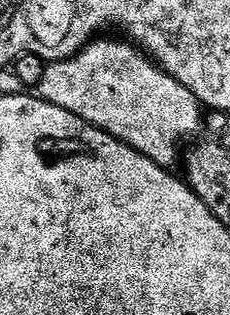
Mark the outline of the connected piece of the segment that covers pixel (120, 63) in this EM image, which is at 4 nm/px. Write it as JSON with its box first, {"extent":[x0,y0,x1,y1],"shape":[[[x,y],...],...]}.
{"extent":[37,37,203,167],"shape":[[[106,37],[95,38],[71,58],[49,63],[37,93],[56,108],[64,108],[64,112],[72,112],[72,116],[80,116],[80,120],[116,136],[148,160],[173,167],[178,145],[189,143],[203,129],[202,103],[137,46]]]}

